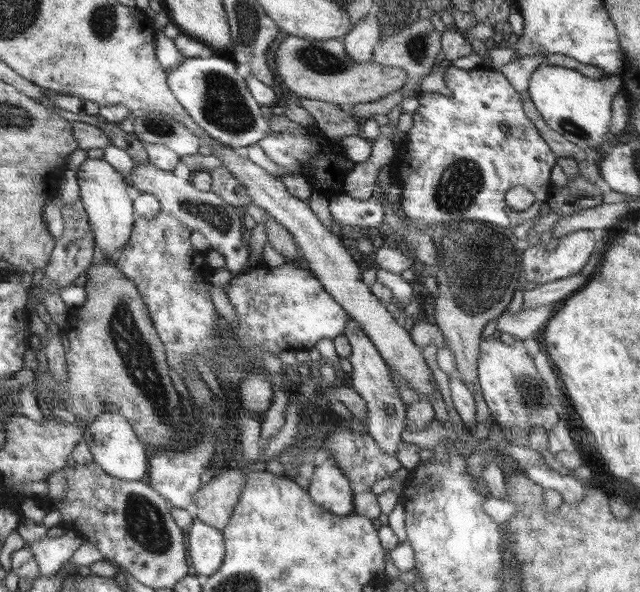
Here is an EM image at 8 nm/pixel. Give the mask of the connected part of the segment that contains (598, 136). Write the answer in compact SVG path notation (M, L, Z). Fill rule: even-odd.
M546 63L539 65L532 72L527 89L532 103L541 113L545 122L554 131L583 150L586 147L600 149L601 147L598 145L602 145L602 143L607 147L616 142L617 135L612 136L608 142L603 142L603 139L610 130L611 103L614 97L624 89L623 79L620 75L608 75L595 80L574 71L574 69Z

